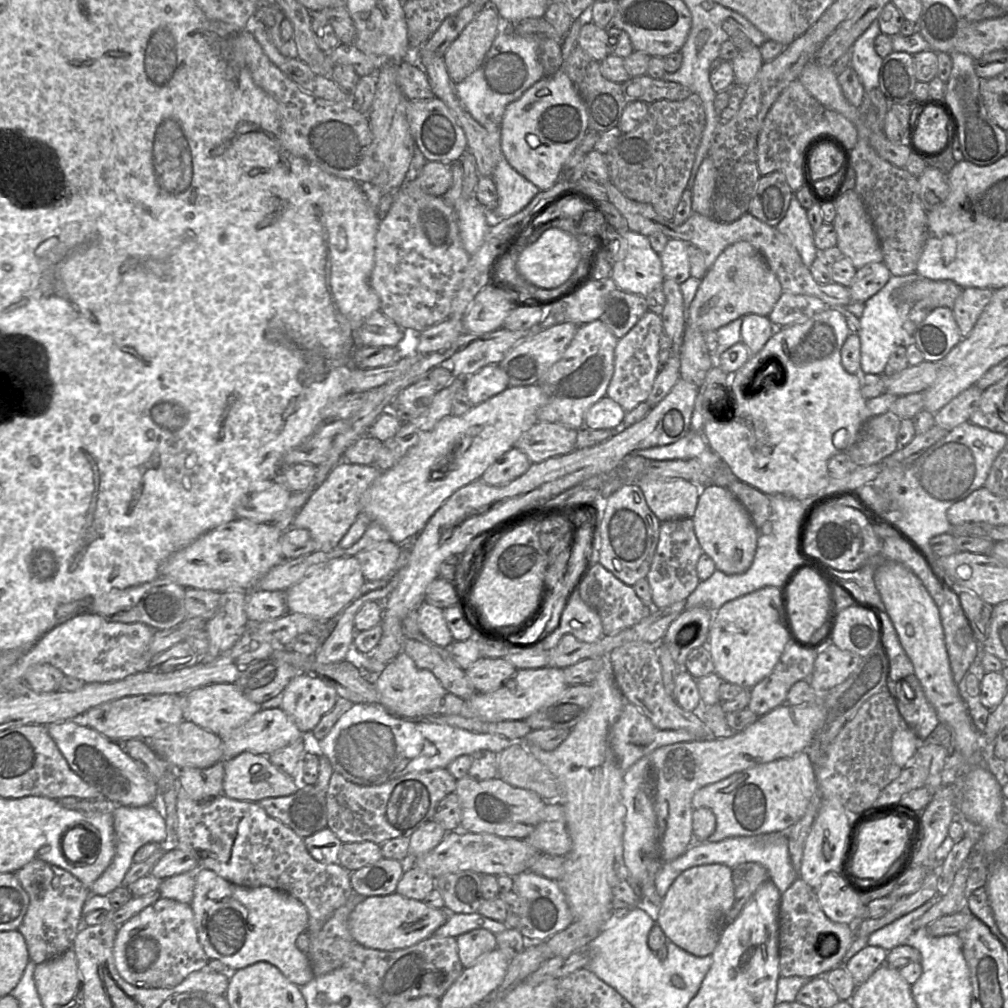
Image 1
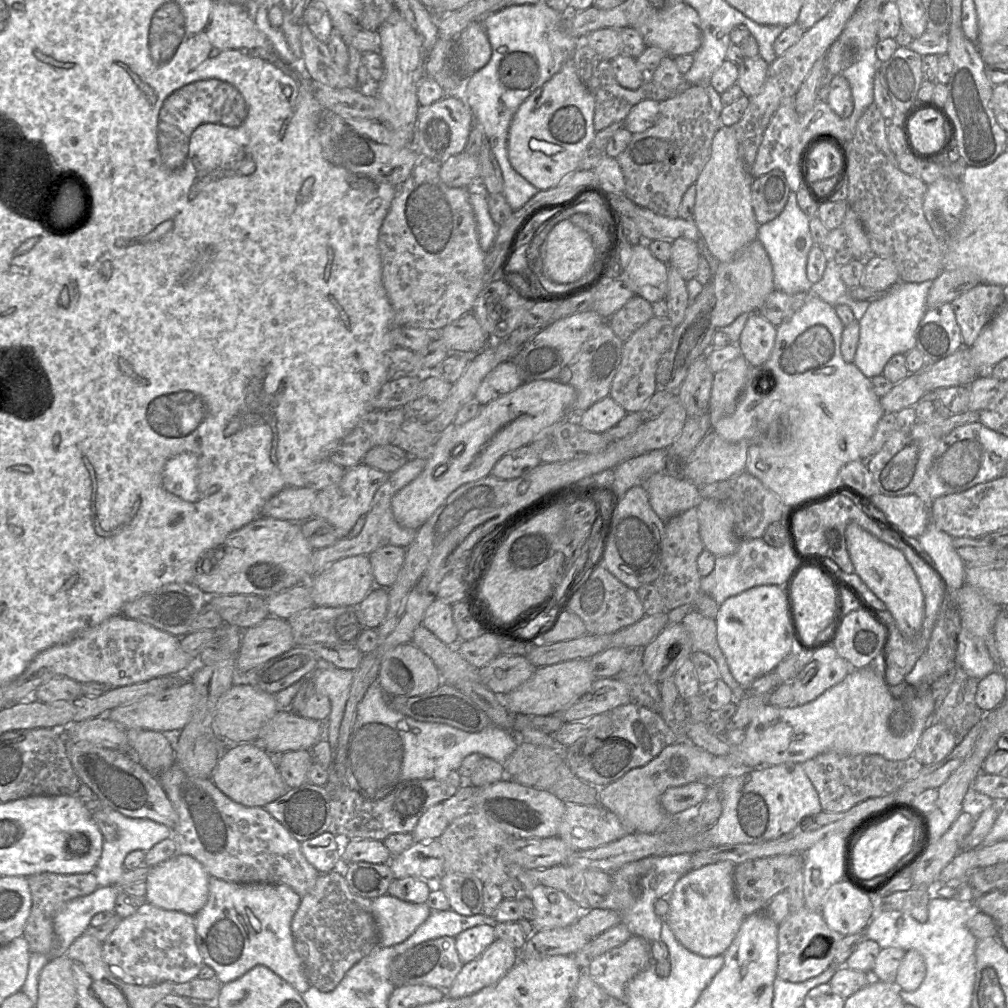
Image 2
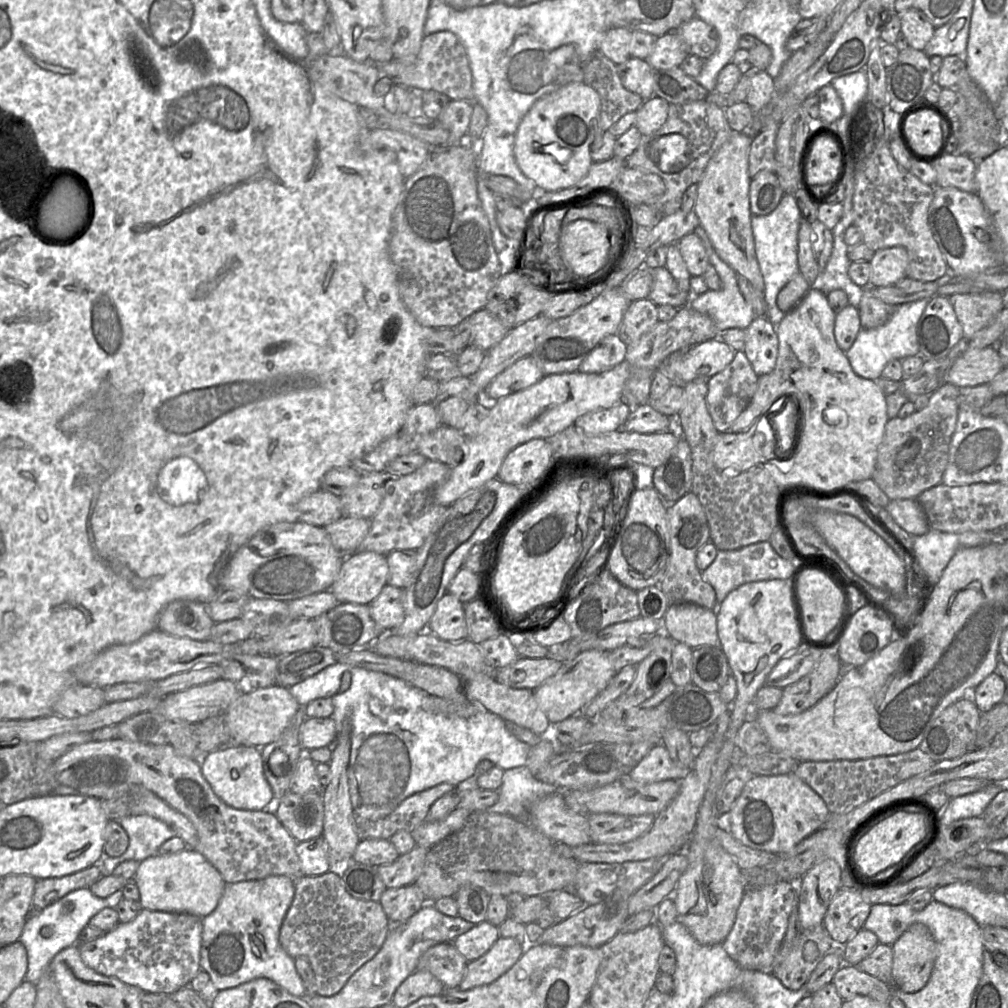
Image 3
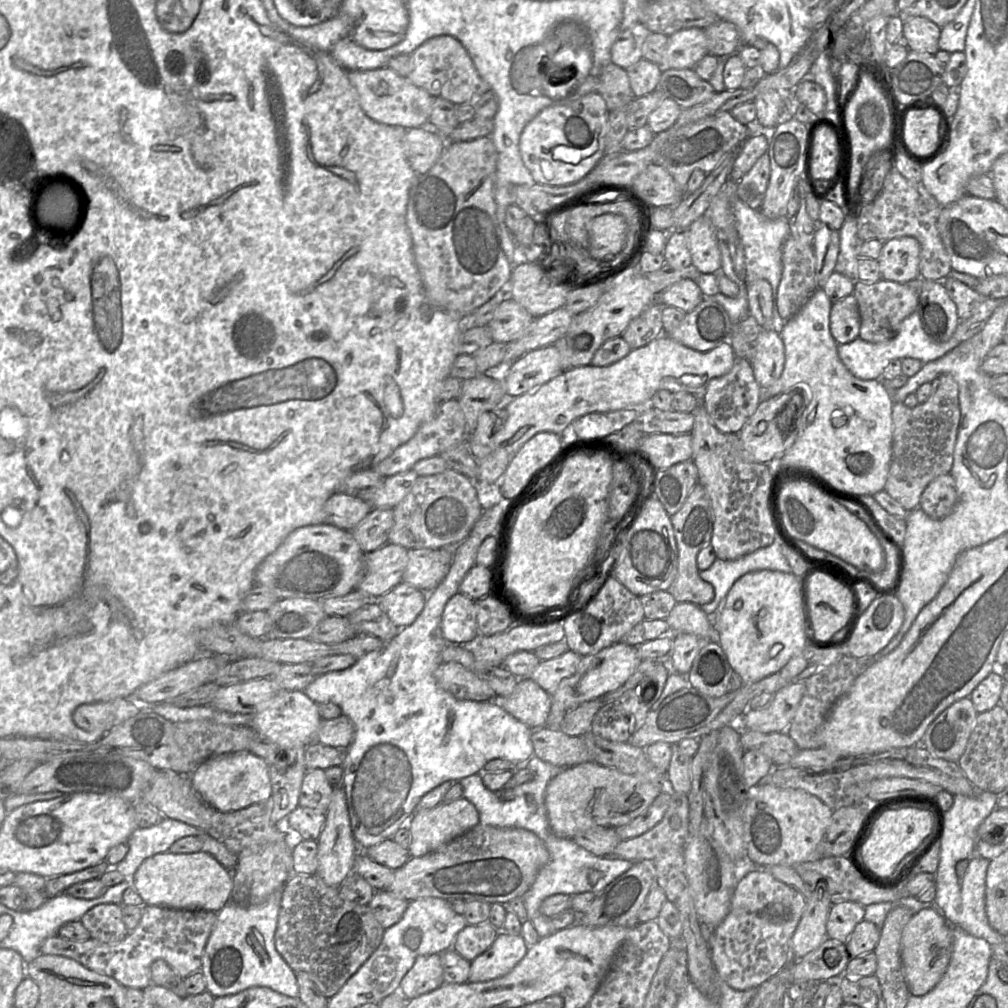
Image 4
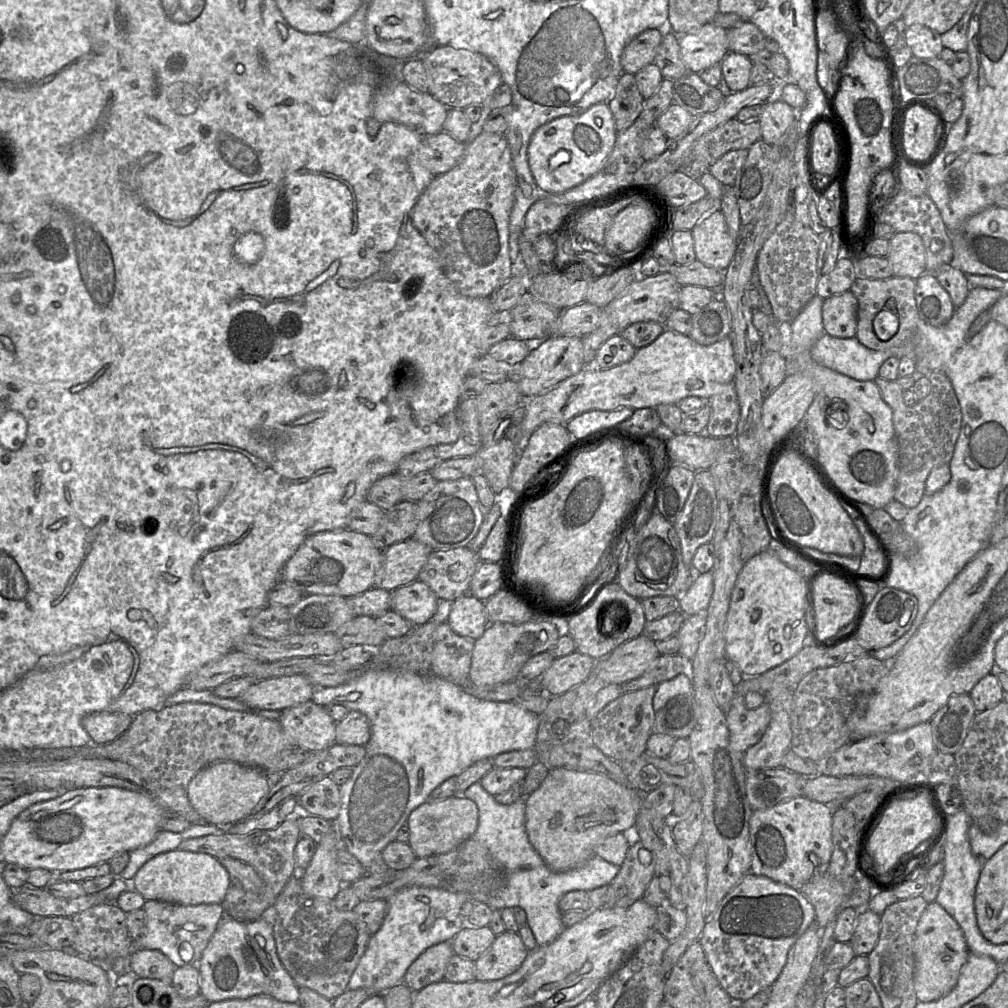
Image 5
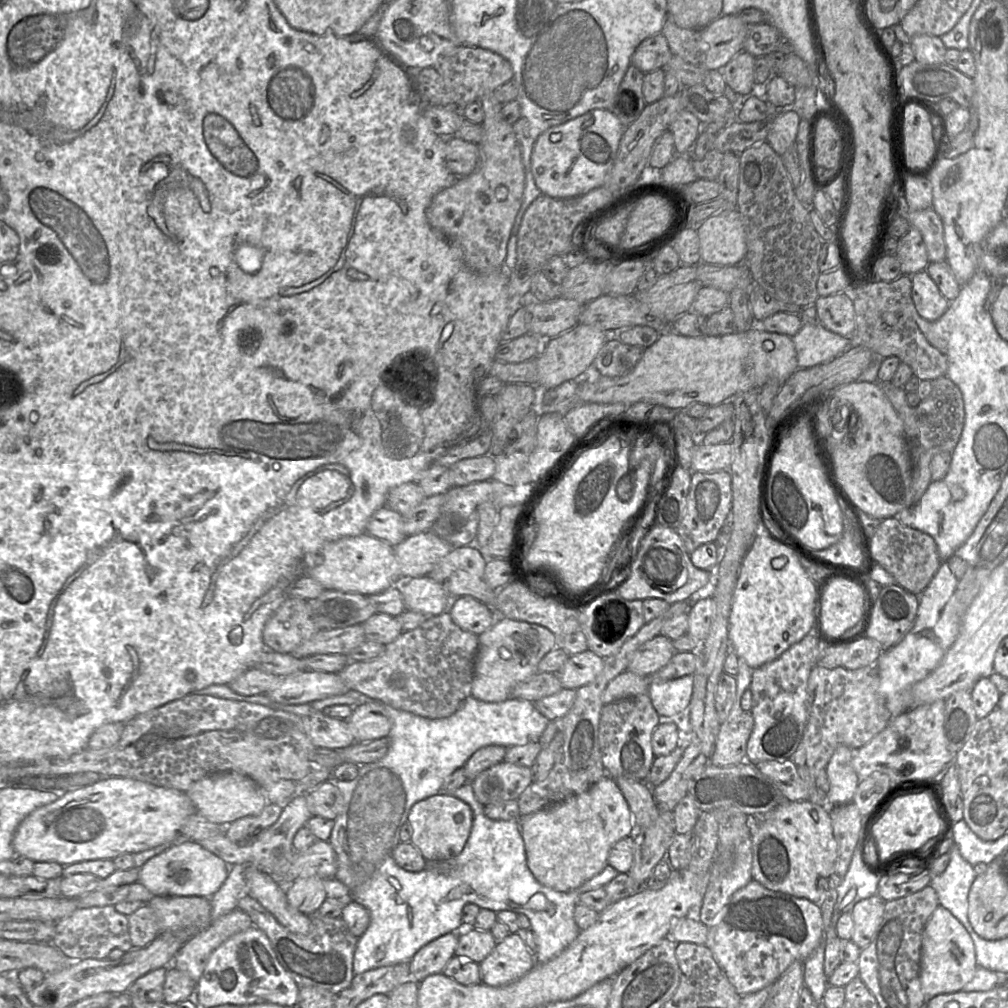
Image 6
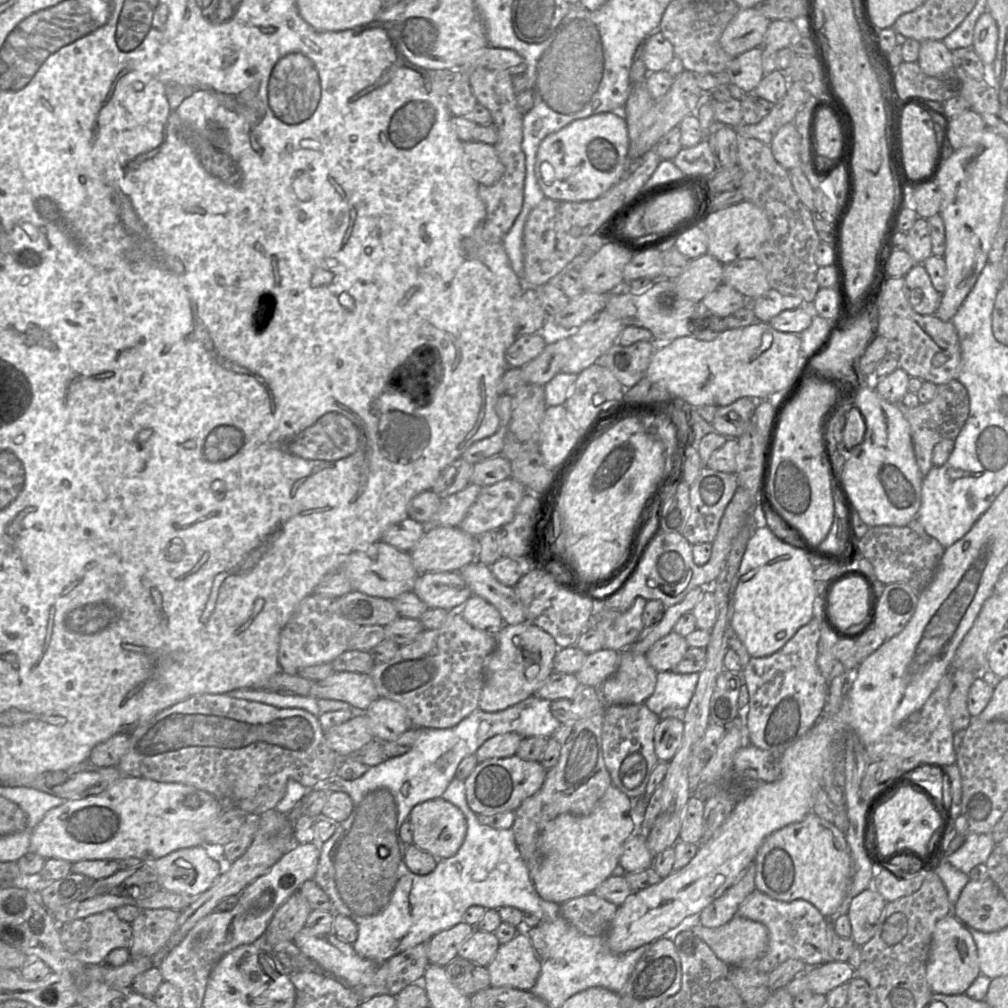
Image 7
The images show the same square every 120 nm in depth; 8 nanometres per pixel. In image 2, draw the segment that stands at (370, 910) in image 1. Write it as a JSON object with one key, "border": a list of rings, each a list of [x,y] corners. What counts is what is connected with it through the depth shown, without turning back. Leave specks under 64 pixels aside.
{"border":[[[389,894],[372,899],[379,944],[389,947],[403,942],[428,918],[431,911],[426,903],[407,902]]]}

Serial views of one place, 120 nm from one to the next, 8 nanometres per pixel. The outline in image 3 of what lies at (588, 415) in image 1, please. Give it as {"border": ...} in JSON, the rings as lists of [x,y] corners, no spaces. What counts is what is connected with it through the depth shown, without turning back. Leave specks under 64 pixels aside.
{"border":[[[619,401],[610,408],[595,410],[578,417],[574,425],[588,435],[603,434],[621,429],[630,412],[630,407]]]}

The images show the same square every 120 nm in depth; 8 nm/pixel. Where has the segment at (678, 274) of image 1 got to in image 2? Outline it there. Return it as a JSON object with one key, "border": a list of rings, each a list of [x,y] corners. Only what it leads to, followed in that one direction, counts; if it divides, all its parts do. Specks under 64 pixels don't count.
{"border":[[[687,238],[671,242],[668,264],[672,265],[685,281],[695,278],[701,253],[698,244]]]}

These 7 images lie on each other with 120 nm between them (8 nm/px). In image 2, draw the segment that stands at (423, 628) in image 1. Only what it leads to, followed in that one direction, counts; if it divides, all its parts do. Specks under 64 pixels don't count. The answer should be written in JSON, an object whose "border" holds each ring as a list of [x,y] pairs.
{"border":[[[436,599],[424,613],[422,624],[444,644],[452,646],[459,639],[452,616],[452,605]]]}

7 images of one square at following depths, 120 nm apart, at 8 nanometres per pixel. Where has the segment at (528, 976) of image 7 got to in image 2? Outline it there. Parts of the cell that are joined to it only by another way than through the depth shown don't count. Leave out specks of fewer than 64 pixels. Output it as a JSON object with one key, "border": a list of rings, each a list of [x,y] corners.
{"border":[[[497,939],[476,959],[464,963],[446,997],[457,999],[495,984],[517,962],[518,953],[511,944]]]}

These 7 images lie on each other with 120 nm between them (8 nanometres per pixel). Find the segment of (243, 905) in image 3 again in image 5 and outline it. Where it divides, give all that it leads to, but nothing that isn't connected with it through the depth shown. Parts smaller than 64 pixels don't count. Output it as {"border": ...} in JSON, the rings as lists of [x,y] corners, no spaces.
{"border":[[[224,917],[198,962],[200,992],[208,1003],[266,995],[298,1003],[299,987],[282,965],[276,951],[272,926],[262,918],[250,922]]]}

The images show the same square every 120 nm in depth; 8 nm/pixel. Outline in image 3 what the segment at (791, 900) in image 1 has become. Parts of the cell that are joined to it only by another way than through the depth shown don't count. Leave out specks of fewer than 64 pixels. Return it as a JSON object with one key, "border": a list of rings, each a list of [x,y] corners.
{"border":[[[823,926],[803,930],[797,944],[785,956],[778,953],[772,974],[788,989],[797,991],[808,981],[824,956],[835,949]]]}

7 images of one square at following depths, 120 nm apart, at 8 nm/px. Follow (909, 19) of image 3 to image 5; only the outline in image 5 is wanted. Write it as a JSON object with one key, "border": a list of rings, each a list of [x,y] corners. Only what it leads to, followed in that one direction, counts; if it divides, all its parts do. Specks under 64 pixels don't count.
{"border":[[[921,24],[906,26],[905,38],[913,55],[919,58],[939,57],[944,48],[941,34]]]}

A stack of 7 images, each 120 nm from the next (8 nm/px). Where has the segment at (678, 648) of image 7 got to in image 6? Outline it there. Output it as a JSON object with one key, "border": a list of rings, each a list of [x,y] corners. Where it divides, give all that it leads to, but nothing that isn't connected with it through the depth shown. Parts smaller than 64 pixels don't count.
{"border":[[[658,635],[636,650],[627,670],[640,676],[651,676],[662,669],[675,653],[672,640]]]}

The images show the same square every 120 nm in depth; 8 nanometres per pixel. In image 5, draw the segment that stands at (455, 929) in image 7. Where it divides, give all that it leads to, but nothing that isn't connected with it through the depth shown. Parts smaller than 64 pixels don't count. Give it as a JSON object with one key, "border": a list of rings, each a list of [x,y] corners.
{"border":[[[451,941],[429,947],[410,965],[404,976],[404,983],[416,993],[430,984],[443,980],[453,954]]]}

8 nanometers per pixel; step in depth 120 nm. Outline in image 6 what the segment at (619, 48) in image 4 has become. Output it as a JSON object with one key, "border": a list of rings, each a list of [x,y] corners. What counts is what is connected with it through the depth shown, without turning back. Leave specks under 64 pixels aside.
{"border":[[[659,32],[637,46],[631,57],[631,64],[645,74],[658,68],[664,69],[672,55],[667,39]]]}

